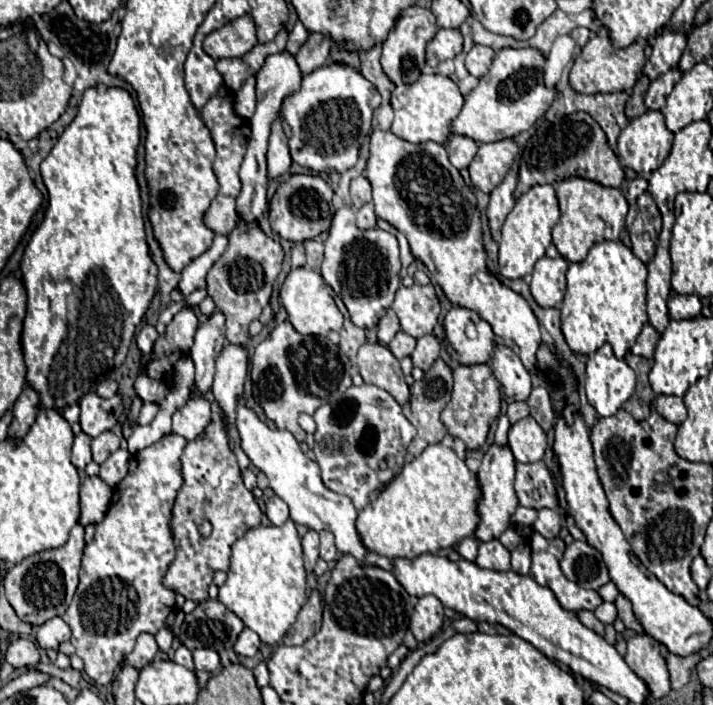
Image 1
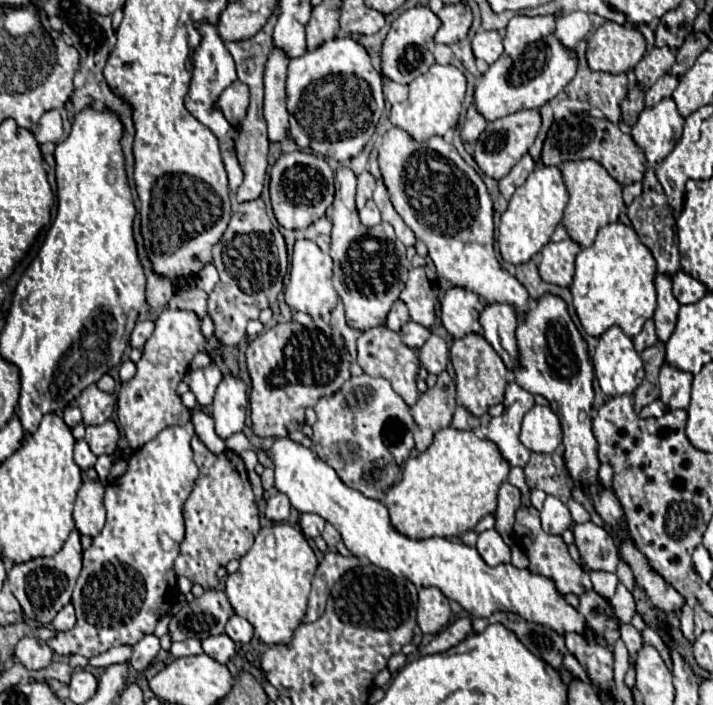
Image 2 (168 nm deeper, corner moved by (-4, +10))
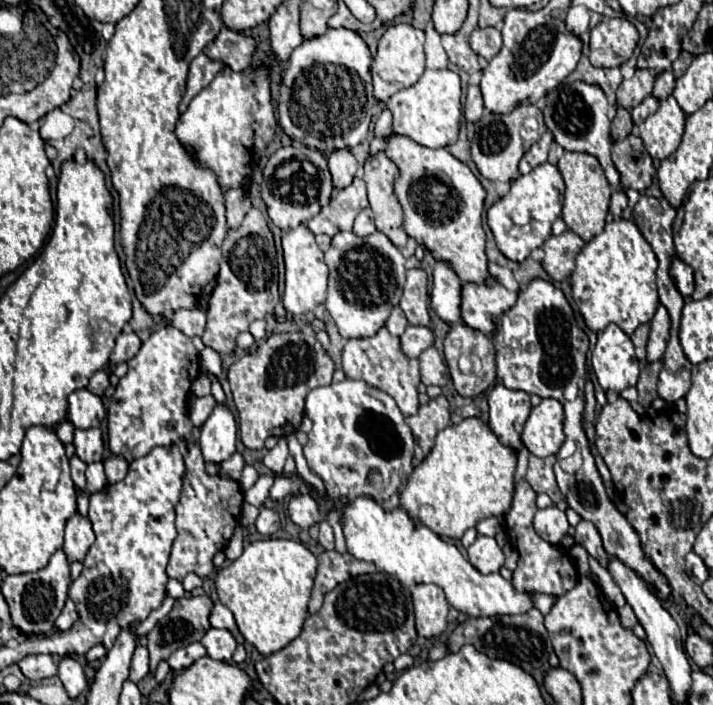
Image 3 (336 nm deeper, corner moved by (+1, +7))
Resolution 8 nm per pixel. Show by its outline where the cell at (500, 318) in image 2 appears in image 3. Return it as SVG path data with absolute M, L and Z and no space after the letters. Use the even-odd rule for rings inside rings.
M498 281L488 285L466 283L462 289L462 319L468 327L492 337L496 333L496 319L516 301L516 293L504 289Z

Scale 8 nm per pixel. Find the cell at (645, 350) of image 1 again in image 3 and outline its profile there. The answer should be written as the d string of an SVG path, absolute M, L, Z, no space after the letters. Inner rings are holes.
M640 325L632 335L630 335L630 339L632 339L632 343L634 343L634 347L636 347L636 357L638 357L638 361L646 361L646 343L648 343L648 331L650 331L650 327L648 325Z

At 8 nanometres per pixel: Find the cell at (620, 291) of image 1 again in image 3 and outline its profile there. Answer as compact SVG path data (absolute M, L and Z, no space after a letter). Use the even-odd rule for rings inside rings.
M618 219L606 223L604 231L584 245L576 257L576 269L570 275L572 297L590 331L598 333L616 323L626 335L642 323L648 323L658 307L656 291L656 255L632 221Z

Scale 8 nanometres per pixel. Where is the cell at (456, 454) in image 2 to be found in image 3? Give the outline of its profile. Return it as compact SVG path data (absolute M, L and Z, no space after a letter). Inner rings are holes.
M464 419L462 423L450 425L436 435L432 451L418 467L414 467L404 491L400 493L400 509L406 511L408 517L412 517L418 525L432 529L436 535L460 539L464 531L474 527L480 519L506 513L514 493L514 469L516 453L512 449L506 449L482 419Z

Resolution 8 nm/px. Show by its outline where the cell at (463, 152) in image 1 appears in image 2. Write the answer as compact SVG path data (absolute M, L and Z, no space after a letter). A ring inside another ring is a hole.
M475 104L469 106L467 110L467 116L465 116L465 124L463 124L463 130L461 130L461 136L465 142L475 142L479 138L479 134L485 130L487 126L487 120L477 112Z

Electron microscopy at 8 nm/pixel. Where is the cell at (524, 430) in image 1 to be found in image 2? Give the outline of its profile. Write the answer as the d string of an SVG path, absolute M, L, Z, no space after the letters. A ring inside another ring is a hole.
M533 406L521 426L521 442L531 452L551 454L561 444L561 422L549 406Z

